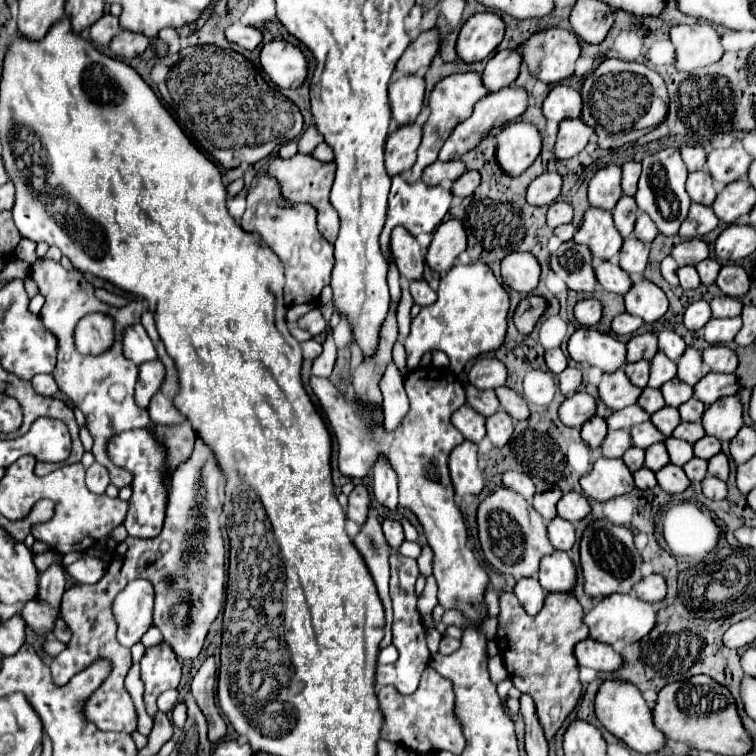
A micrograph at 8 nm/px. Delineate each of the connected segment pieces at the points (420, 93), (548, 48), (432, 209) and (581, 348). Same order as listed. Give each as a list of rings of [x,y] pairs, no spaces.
[[[403,74],[389,84],[391,112],[399,126],[413,124],[423,108],[425,100],[425,78],[417,74]]]
[[[549,28],[533,34],[519,50],[523,52],[523,66],[535,78],[545,84],[557,84],[573,76],[581,44],[573,32]]]
[[[393,176],[391,178],[391,192],[389,192],[389,210],[387,210],[387,222],[385,228],[381,232],[381,248],[385,254],[385,260],[389,264],[389,234],[395,226],[403,226],[405,230],[409,230],[413,236],[421,234],[421,232],[433,232],[443,216],[447,214],[449,206],[451,206],[451,190],[445,190],[443,186],[427,186],[425,182],[417,182],[417,186],[409,186],[409,182],[405,182],[401,176]]]
[[[577,328],[567,344],[575,362],[597,366],[603,372],[617,372],[627,358],[627,346],[595,328]]]

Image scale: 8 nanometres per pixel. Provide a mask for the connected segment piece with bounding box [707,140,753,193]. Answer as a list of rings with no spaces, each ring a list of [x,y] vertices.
[[[735,140],[729,148],[713,150],[707,156],[707,170],[713,176],[713,186],[716,192],[720,192],[733,180],[739,180],[747,174],[751,156],[745,152],[741,140]]]

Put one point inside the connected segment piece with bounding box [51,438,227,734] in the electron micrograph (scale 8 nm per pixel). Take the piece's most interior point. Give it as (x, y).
(189, 554)

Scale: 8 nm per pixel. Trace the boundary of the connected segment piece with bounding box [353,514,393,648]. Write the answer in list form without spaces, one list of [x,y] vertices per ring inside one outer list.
[[[369,516],[361,532],[353,538],[353,544],[361,552],[361,556],[367,562],[367,568],[375,580],[375,586],[379,590],[379,598],[385,606],[385,638],[381,642],[381,648],[392,644],[392,623],[393,608],[392,601],[389,598],[389,554],[391,548],[385,542],[381,534],[381,526],[377,522],[377,516]]]

